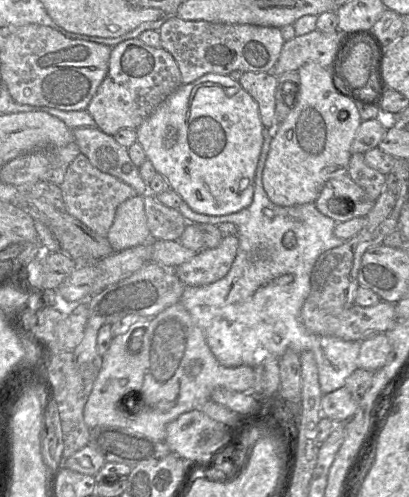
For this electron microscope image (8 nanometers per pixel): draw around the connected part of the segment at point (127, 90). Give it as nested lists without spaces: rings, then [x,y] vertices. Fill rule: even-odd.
[[[139,38],[128,39],[112,47],[107,75],[86,110],[102,132],[114,136],[124,128],[137,129],[182,84],[177,62],[169,52],[148,46]]]

